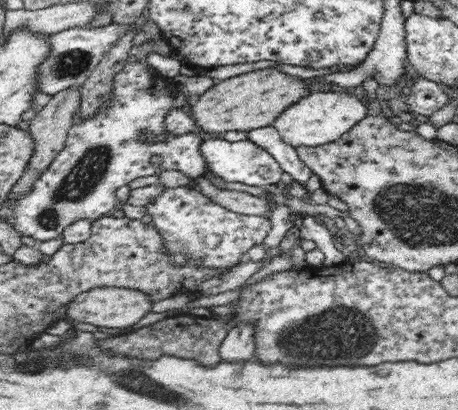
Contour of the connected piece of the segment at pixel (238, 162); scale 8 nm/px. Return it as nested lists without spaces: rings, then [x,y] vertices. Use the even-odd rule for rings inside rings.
[[[204,136],[199,144],[199,155],[203,158],[203,176],[219,178],[222,182],[240,182],[248,186],[266,186],[280,181],[282,167],[262,146],[250,141],[228,141],[224,136]]]

